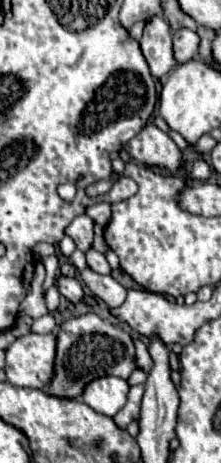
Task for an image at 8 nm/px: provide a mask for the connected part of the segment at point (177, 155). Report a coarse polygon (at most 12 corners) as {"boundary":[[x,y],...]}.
{"boundary":[[154,124],[124,146],[140,164],[176,172],[182,152]]}

